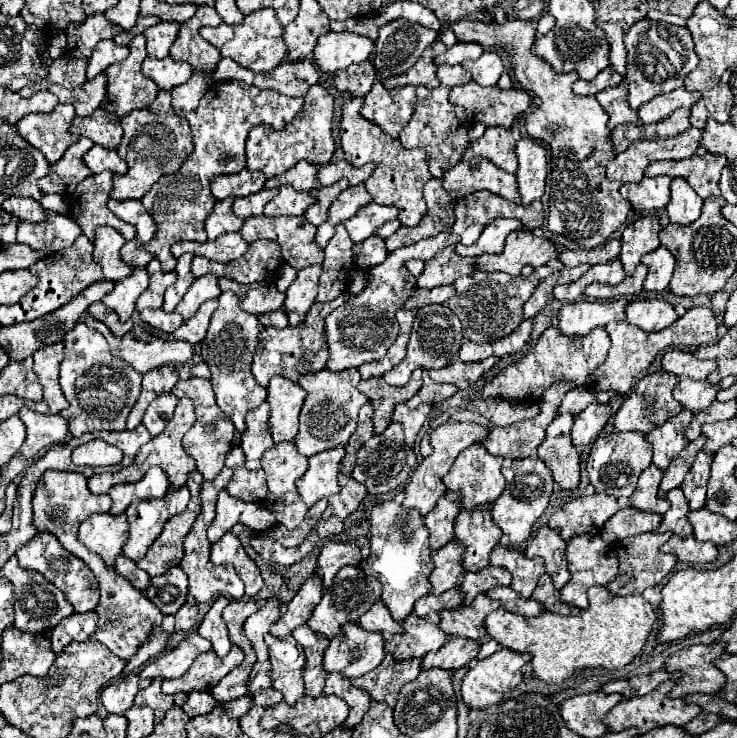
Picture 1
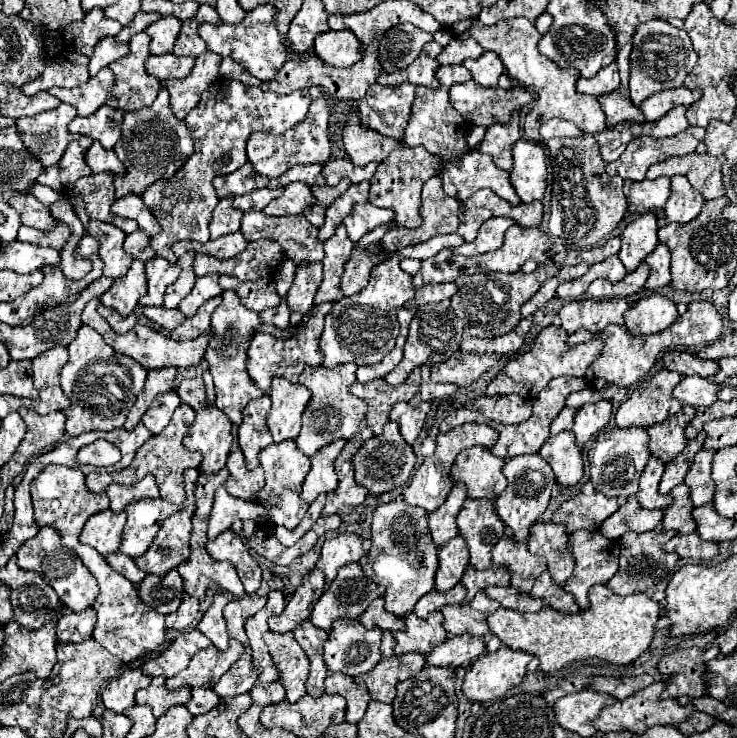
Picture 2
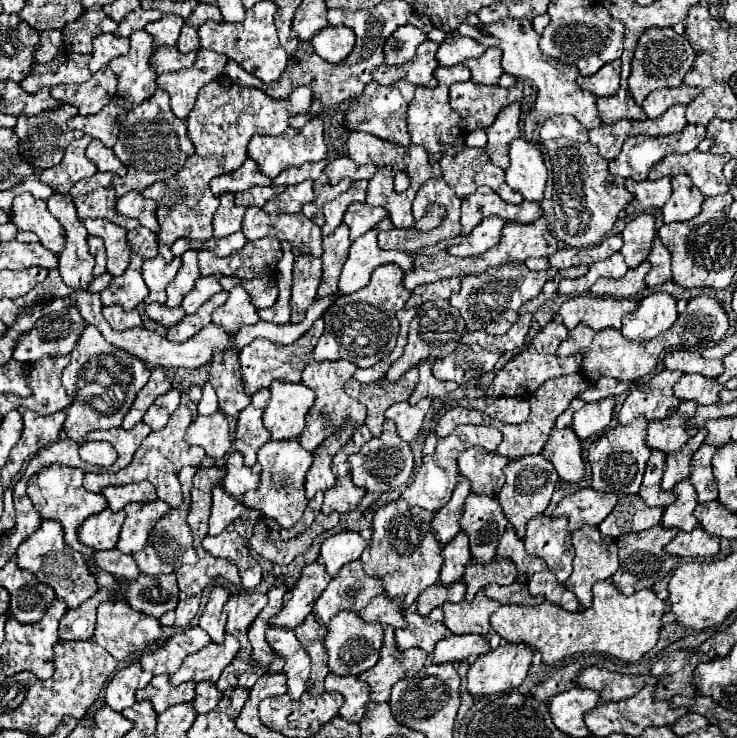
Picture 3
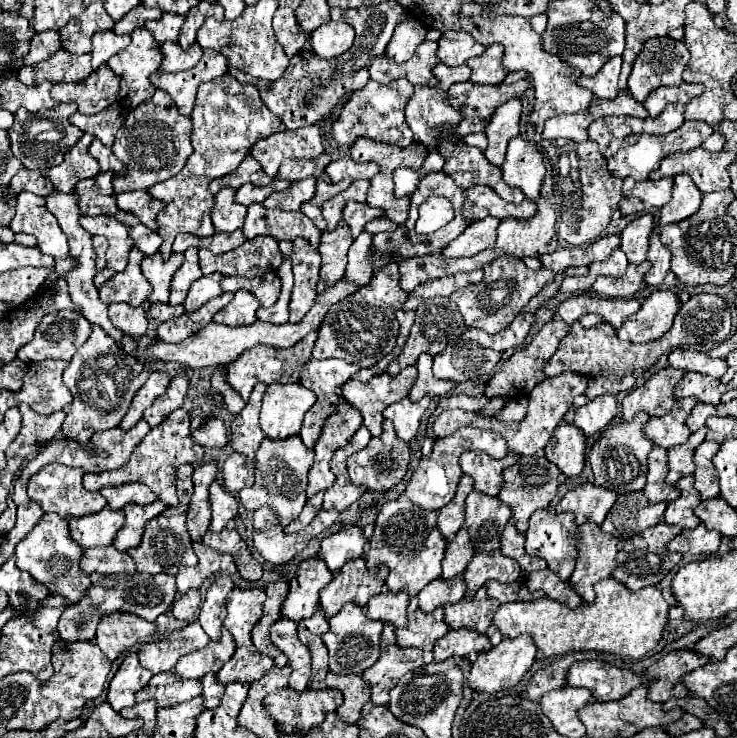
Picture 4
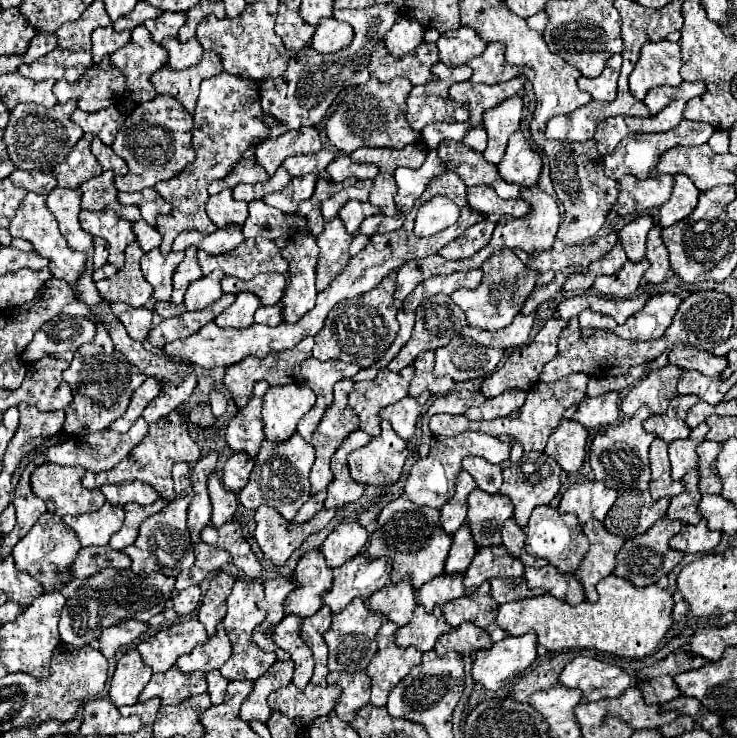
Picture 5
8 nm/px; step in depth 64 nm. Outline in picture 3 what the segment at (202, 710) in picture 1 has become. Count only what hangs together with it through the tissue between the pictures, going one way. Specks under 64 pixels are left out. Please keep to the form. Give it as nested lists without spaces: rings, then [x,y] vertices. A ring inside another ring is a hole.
[[[204,680],[196,686],[196,698],[194,698],[194,706],[196,712],[210,712],[214,710],[214,706],[220,702],[222,692],[216,688],[216,684]]]

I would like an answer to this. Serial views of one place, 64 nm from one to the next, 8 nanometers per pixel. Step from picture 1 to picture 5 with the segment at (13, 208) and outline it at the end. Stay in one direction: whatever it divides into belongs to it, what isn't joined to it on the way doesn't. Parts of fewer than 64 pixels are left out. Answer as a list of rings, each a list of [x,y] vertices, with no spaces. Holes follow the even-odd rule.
[[[28,192],[24,202],[20,204],[20,210],[16,212],[12,224],[10,224],[10,234],[14,238],[24,238],[28,242],[32,242],[34,250],[40,254],[40,256],[46,256],[50,262],[48,262],[48,268],[52,272],[54,278],[62,278],[66,280],[68,284],[76,286],[80,274],[86,270],[86,254],[84,252],[76,252],[68,246],[66,238],[60,234],[58,230],[58,222],[54,218],[54,214],[48,210],[46,206],[46,198],[42,194],[34,194],[34,192]]]

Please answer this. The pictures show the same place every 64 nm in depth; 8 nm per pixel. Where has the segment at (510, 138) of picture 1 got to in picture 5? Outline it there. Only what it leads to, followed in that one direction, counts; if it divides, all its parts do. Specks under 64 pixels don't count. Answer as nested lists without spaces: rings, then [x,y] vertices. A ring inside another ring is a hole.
[[[518,94],[504,100],[502,104],[498,104],[496,108],[492,108],[484,114],[484,128],[488,132],[488,146],[482,152],[482,156],[486,162],[492,162],[492,164],[500,162],[500,158],[504,156],[510,134],[514,134],[518,130],[520,118],[522,118],[522,98]]]

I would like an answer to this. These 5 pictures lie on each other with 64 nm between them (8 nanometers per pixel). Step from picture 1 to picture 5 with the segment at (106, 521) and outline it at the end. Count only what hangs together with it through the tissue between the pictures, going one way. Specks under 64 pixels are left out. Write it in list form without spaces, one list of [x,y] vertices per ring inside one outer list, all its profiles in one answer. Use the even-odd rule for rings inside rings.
[[[106,502],[98,512],[80,514],[80,516],[64,516],[62,522],[70,526],[82,546],[104,546],[110,536],[120,530],[124,522],[122,506],[112,506]]]

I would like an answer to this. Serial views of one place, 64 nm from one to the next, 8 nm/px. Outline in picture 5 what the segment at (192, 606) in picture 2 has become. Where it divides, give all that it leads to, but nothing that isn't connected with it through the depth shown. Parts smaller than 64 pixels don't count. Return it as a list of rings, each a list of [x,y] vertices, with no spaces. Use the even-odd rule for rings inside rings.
[[[198,586],[180,590],[178,594],[172,596],[172,604],[174,604],[174,610],[178,616],[192,614],[198,608],[198,602],[200,602],[200,588]]]

